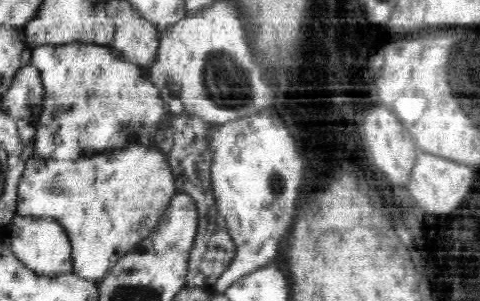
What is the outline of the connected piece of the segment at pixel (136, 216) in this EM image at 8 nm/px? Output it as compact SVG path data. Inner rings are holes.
M142 143L87 159L51 160L33 155L19 181L16 213L59 221L71 241L73 273L98 282L139 241L150 237L177 191L166 154Z

